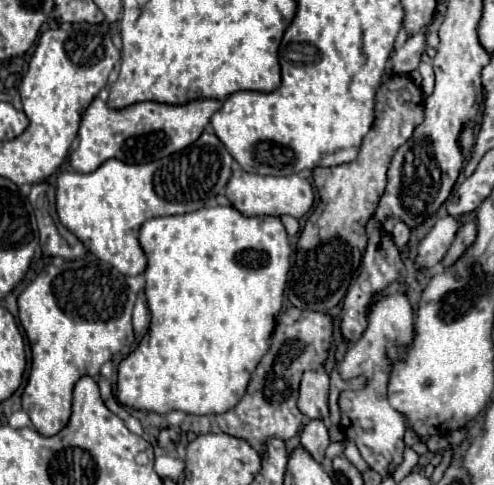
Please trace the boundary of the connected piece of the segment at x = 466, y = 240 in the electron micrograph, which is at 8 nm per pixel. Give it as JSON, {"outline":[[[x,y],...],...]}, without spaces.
{"outline":[[[473,221],[463,223],[461,229],[457,231],[457,237],[455,237],[453,245],[449,247],[447,255],[443,257],[443,265],[451,267],[467,251],[467,247],[471,247],[475,243],[475,239],[477,239],[477,225]]]}

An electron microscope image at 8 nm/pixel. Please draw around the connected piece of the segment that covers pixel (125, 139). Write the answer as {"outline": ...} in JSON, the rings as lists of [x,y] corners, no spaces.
{"outline":[[[95,97],[93,103],[83,113],[81,127],[79,127],[79,141],[69,157],[71,167],[79,173],[91,173],[107,159],[113,157],[125,163],[149,163],[163,157],[163,143],[165,143],[165,157],[167,157],[195,143],[203,133],[205,125],[209,123],[211,115],[221,105],[223,103],[219,99],[195,99],[183,105],[143,101],[143,103],[133,103],[125,109],[109,109],[107,103]]]}

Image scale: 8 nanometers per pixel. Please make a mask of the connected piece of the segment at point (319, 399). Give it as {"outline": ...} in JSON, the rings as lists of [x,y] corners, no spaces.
{"outline":[[[325,371],[303,375],[297,407],[307,419],[329,419],[329,375]]]}

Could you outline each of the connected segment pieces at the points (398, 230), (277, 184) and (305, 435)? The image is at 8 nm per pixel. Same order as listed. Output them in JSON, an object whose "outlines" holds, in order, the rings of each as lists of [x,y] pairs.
{"outlines":[[[[395,223],[395,229],[393,229],[393,241],[397,245],[397,249],[401,253],[409,251],[409,235],[411,231],[405,227],[405,223]]],[[[243,169],[233,171],[233,177],[229,179],[229,183],[225,187],[225,195],[231,201],[231,205],[247,217],[253,217],[253,215],[277,215],[277,217],[291,215],[295,219],[301,219],[309,213],[309,209],[313,207],[313,201],[315,201],[315,193],[313,193],[311,183],[299,175],[287,175],[287,177],[267,175],[267,177],[263,177],[263,175],[247,173]]],[[[307,421],[303,431],[301,431],[301,447],[317,461],[323,463],[325,459],[325,449],[329,445],[329,435],[327,435],[327,427],[323,425],[323,421]]]]}

